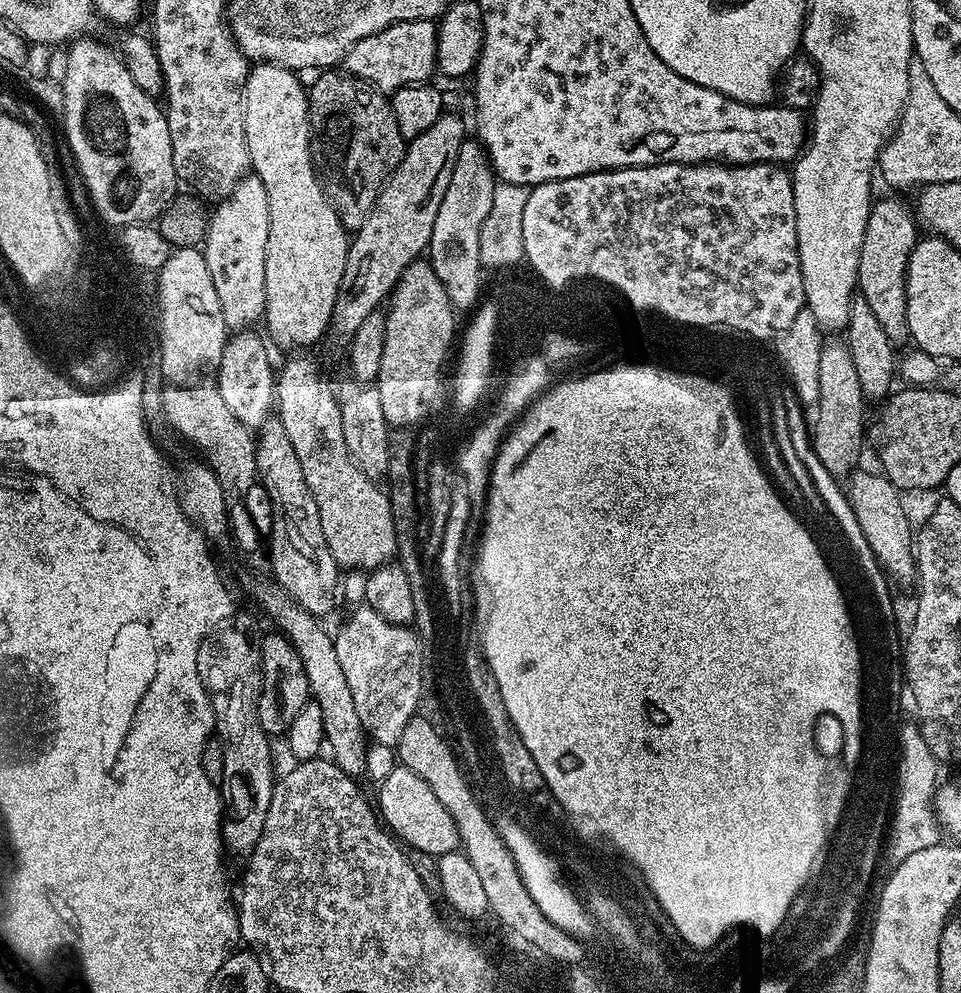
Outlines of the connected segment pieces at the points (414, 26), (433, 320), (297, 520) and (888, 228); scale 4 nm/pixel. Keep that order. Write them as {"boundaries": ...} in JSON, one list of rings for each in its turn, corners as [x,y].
{"boundaries":[[[[407,20],[386,26],[370,38],[362,38],[344,56],[343,71],[349,76],[366,80],[373,88],[391,94],[402,86],[423,84],[433,79],[436,66],[436,20]]],[[[427,262],[409,266],[392,289],[386,308],[386,346],[382,346],[382,366],[374,386],[382,398],[382,414],[386,414],[386,422],[393,429],[404,430],[412,426],[408,424],[423,425],[423,420],[443,400],[445,403],[446,374],[444,378],[443,368],[448,351],[451,348],[453,351],[458,336],[455,315],[442,282],[438,282],[438,274],[434,274],[432,265]]],[[[279,418],[265,420],[255,441],[258,484],[261,489],[264,487],[272,503],[272,545],[268,548],[272,555],[271,575],[298,606],[305,608],[311,616],[324,618],[336,604],[342,572],[330,554],[330,546],[326,546],[322,518],[318,518],[318,502],[314,502],[314,494],[310,486],[306,486],[298,454],[294,454],[294,446],[290,438],[286,438],[286,430]]],[[[877,199],[868,215],[866,234],[858,258],[856,283],[859,295],[864,296],[866,302],[870,302],[882,330],[886,330],[886,338],[890,338],[896,346],[900,346],[903,340],[909,339],[906,316],[908,306],[906,274],[908,259],[918,239],[916,228],[918,229],[918,220],[909,205],[907,208],[900,200]]]]}

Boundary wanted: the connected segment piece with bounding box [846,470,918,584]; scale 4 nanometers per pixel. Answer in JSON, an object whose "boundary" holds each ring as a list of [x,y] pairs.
{"boundary":[[[857,470],[852,473],[846,484],[848,500],[852,504],[854,515],[862,528],[862,534],[877,556],[877,562],[893,581],[901,580],[908,584],[917,579],[916,554],[914,551],[914,527],[906,520],[901,507],[901,489],[889,482],[888,477],[876,472]]]}

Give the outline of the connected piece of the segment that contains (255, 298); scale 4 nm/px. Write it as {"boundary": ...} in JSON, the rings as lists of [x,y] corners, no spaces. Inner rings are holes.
{"boundary":[[[245,174],[231,194],[211,209],[208,232],[202,245],[206,266],[210,266],[210,278],[214,278],[214,291],[222,306],[222,318],[233,333],[251,329],[263,321],[266,306],[266,242],[269,234],[270,206],[266,206],[266,186],[262,186],[255,174]]]}

